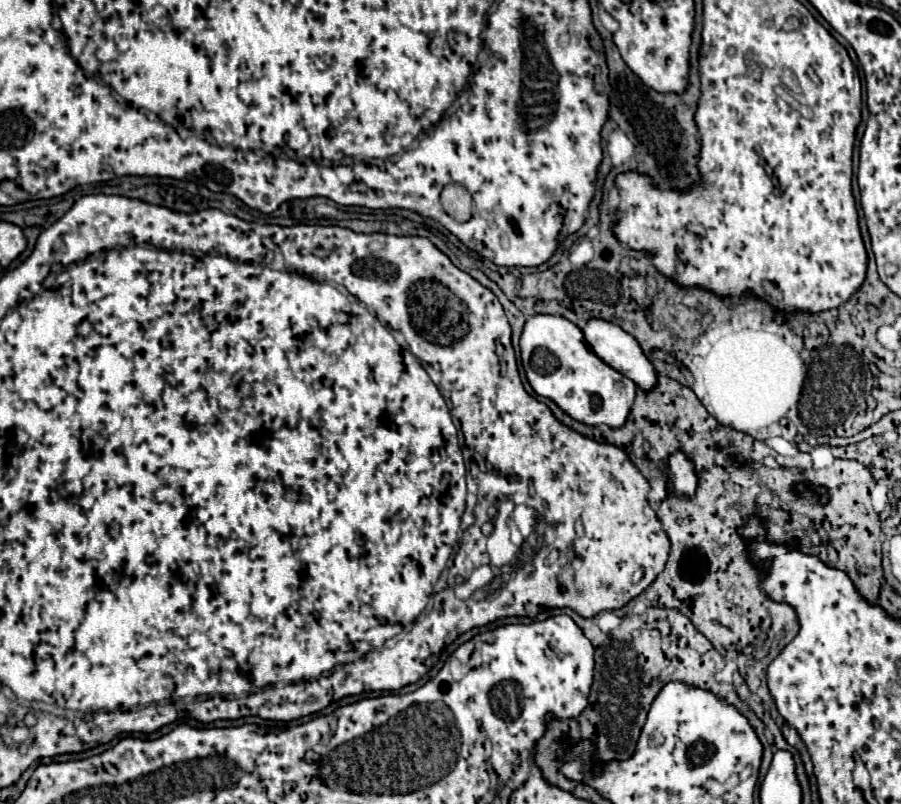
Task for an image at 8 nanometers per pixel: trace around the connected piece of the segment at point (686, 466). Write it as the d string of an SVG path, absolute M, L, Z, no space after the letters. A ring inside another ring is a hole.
M676 452L674 456L670 456L668 468L672 472L670 480L668 480L668 488L676 488L676 492L684 492L686 496L692 496L692 492L696 490L696 472L692 472L692 462L688 460L688 456L684 456L684 452Z

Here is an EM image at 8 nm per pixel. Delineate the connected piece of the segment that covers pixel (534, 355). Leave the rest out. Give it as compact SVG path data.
M530 316L520 338L520 358L534 392L550 398L570 418L588 426L624 426L636 396L636 384L604 364L574 322L562 316Z

